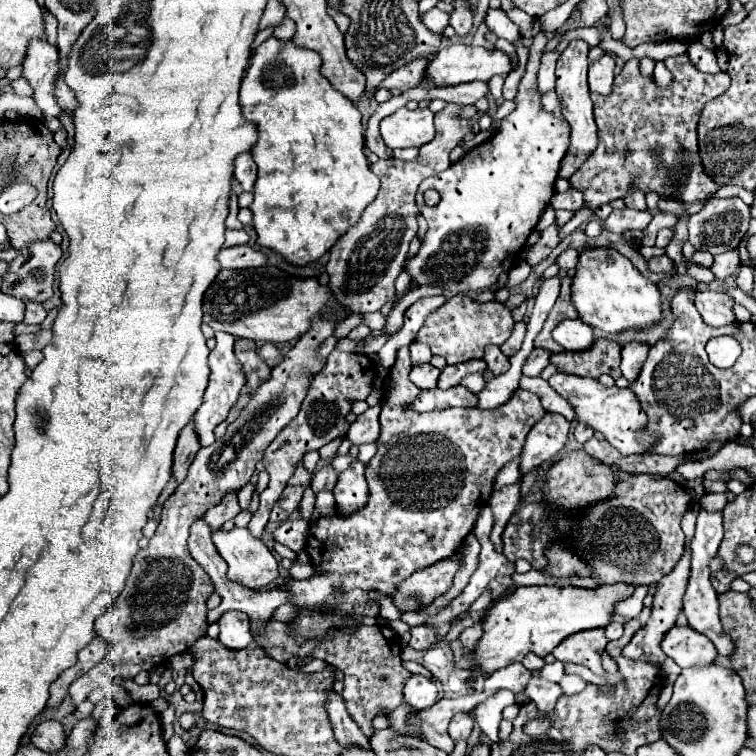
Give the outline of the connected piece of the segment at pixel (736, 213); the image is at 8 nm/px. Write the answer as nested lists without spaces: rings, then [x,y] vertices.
[[[711,198],[697,214],[689,216],[689,242],[695,250],[707,250],[713,256],[735,250],[747,234],[751,222],[751,208],[741,198]]]

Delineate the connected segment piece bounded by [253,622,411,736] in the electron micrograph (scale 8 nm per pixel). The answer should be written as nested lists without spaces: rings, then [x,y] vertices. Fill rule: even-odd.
[[[273,622],[263,628],[261,634],[253,634],[259,648],[273,660],[287,664],[292,656],[297,656],[297,663],[305,658],[319,658],[335,666],[345,674],[345,706],[351,718],[359,724],[365,736],[371,736],[375,730],[371,720],[381,714],[381,708],[397,708],[401,704],[401,688],[409,678],[409,670],[401,666],[401,638],[391,628],[381,626],[361,626],[355,636],[347,636],[347,632],[339,632],[339,636],[331,636],[331,640],[291,640],[287,636],[287,622]],[[387,630],[387,634],[385,634]],[[279,650],[279,656],[275,654]]]

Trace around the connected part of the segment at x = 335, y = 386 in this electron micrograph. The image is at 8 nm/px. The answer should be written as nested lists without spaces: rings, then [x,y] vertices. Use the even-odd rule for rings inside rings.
[[[333,350],[329,354],[327,366],[323,368],[323,372],[319,376],[315,376],[315,380],[311,384],[311,392],[307,392],[307,400],[303,400],[303,408],[299,410],[299,416],[295,420],[291,420],[291,424],[287,424],[287,428],[283,428],[279,432],[275,442],[271,442],[267,446],[263,464],[271,476],[271,482],[269,482],[267,490],[263,490],[259,494],[259,508],[247,526],[255,538],[259,538],[263,534],[265,524],[269,520],[269,512],[271,512],[273,504],[279,500],[279,496],[281,496],[283,488],[287,486],[287,480],[291,478],[299,460],[309,450],[319,450],[321,446],[329,444],[331,440],[347,436],[347,430],[349,430],[347,416],[351,414],[351,408],[357,400],[367,400],[367,396],[373,388],[375,374],[377,374],[377,366],[367,354],[347,354],[347,352],[339,352],[339,350]]]

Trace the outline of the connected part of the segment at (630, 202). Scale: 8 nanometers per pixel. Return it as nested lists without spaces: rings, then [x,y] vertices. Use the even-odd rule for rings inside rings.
[[[633,192],[625,198],[625,206],[627,208],[635,208],[635,210],[645,210],[647,204],[645,204],[645,194],[643,192]]]

